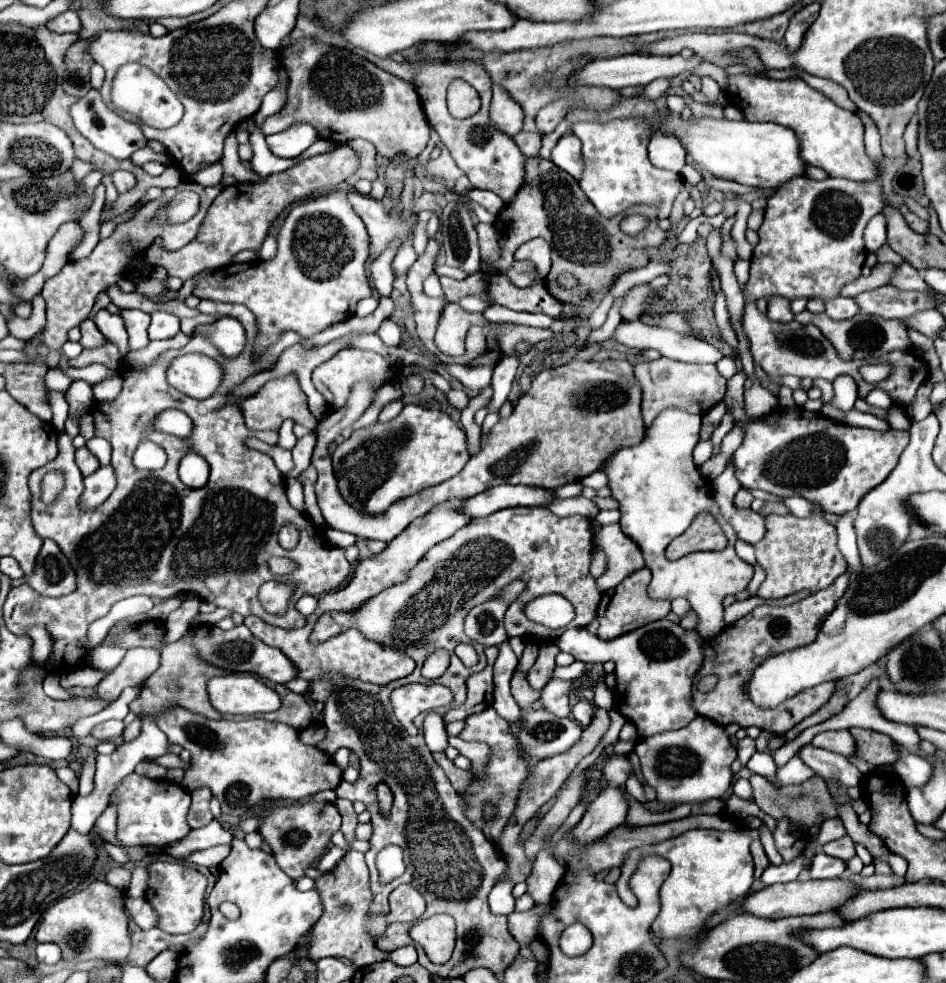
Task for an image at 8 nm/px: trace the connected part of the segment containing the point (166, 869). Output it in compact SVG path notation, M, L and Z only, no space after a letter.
M154 861L148 865L150 871L150 887L146 891L146 899L156 909L160 921L158 927L166 933L190 933L204 915L204 897L208 879L194 867L184 863L168 863L168 861Z

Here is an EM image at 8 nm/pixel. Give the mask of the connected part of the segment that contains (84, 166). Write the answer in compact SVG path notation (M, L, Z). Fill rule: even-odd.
M78 158L74 160L72 165L72 171L75 176L77 184L81 184L82 179L94 170L94 166L91 163L84 162Z

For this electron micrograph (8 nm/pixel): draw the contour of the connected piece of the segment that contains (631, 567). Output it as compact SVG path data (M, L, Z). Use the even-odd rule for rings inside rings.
M620 525L600 527L595 543L605 553L608 561L606 571L596 580L602 592L616 587L626 575L638 571L644 565L638 545L622 533Z

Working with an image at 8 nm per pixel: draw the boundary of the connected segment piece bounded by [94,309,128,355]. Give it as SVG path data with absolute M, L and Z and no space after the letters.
M106 309L98 311L98 315L94 317L94 323L98 325L100 333L118 345L120 353L126 355L128 353L128 345L126 345L126 329L124 329L124 323L122 323L122 317L120 315L112 315L108 313Z

